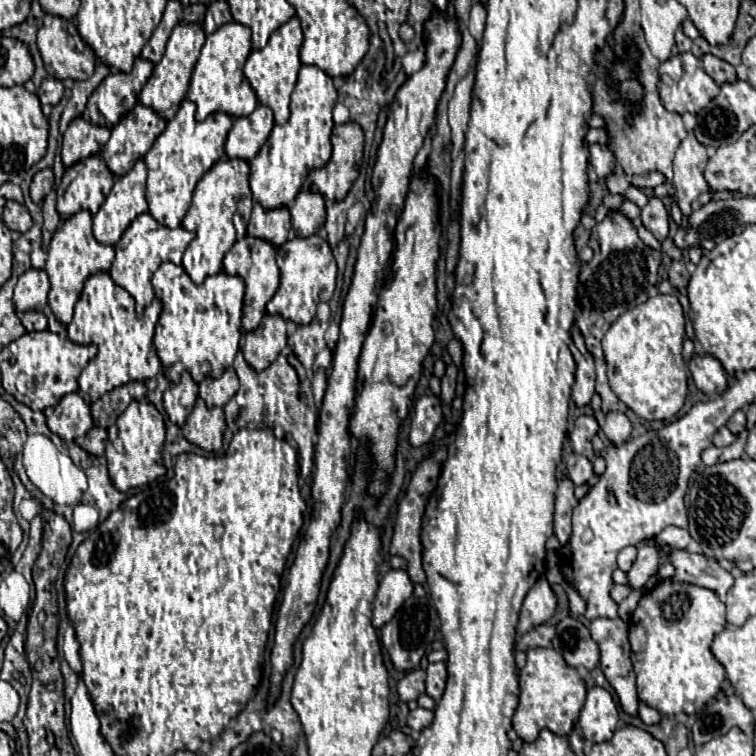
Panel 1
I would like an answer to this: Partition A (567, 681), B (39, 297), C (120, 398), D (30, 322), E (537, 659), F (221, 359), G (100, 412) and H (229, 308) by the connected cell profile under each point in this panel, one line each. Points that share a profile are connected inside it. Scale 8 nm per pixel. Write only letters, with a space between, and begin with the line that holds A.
A E
B
C G
D
F H

